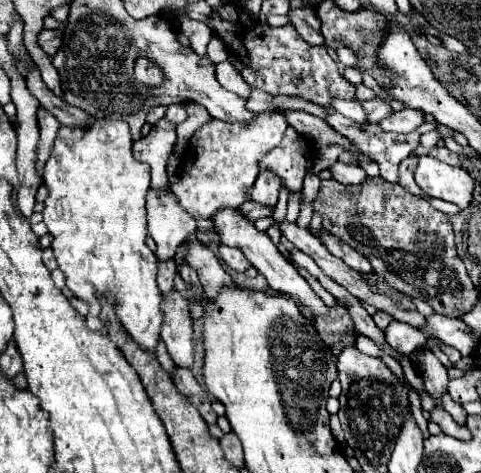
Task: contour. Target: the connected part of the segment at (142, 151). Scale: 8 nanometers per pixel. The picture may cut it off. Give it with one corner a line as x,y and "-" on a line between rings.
161,118
145,138
133,144
133,156
151,166
151,186
153,188
163,188
169,184
165,166
175,146
175,140
177,140
175,126
177,124

